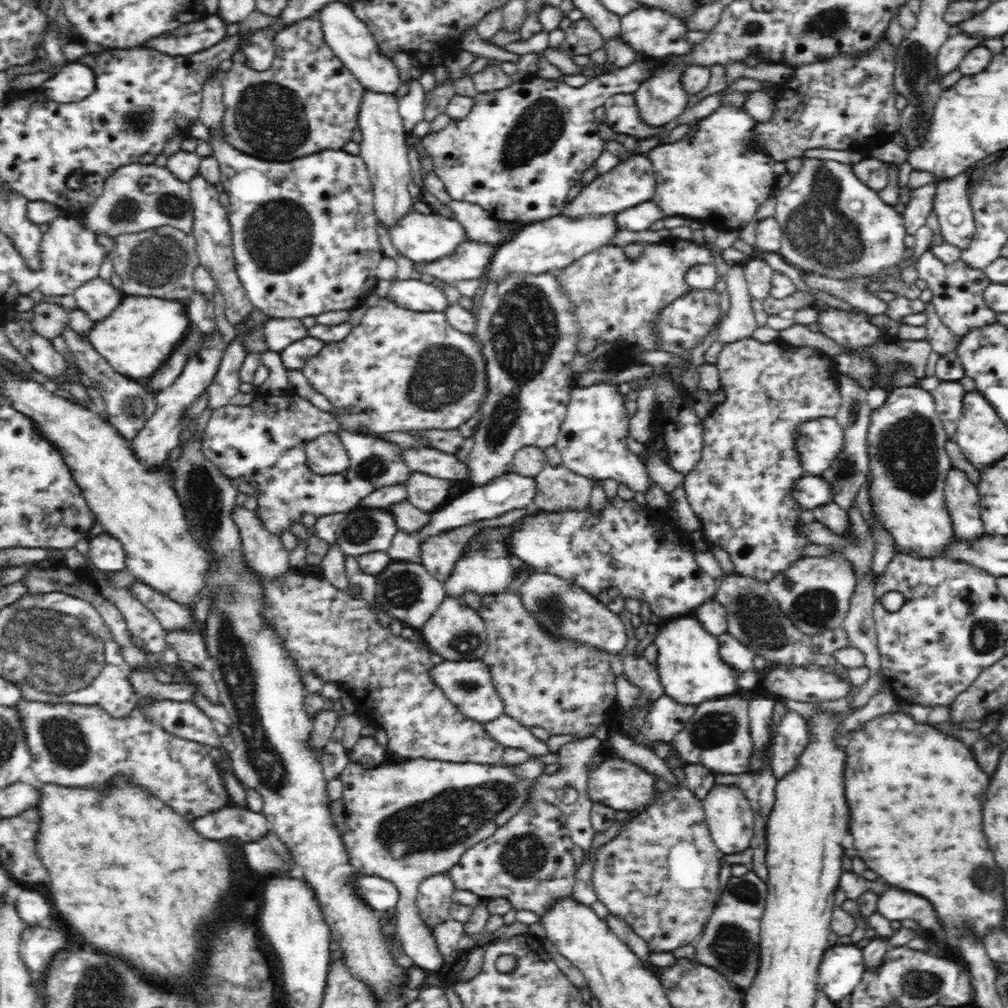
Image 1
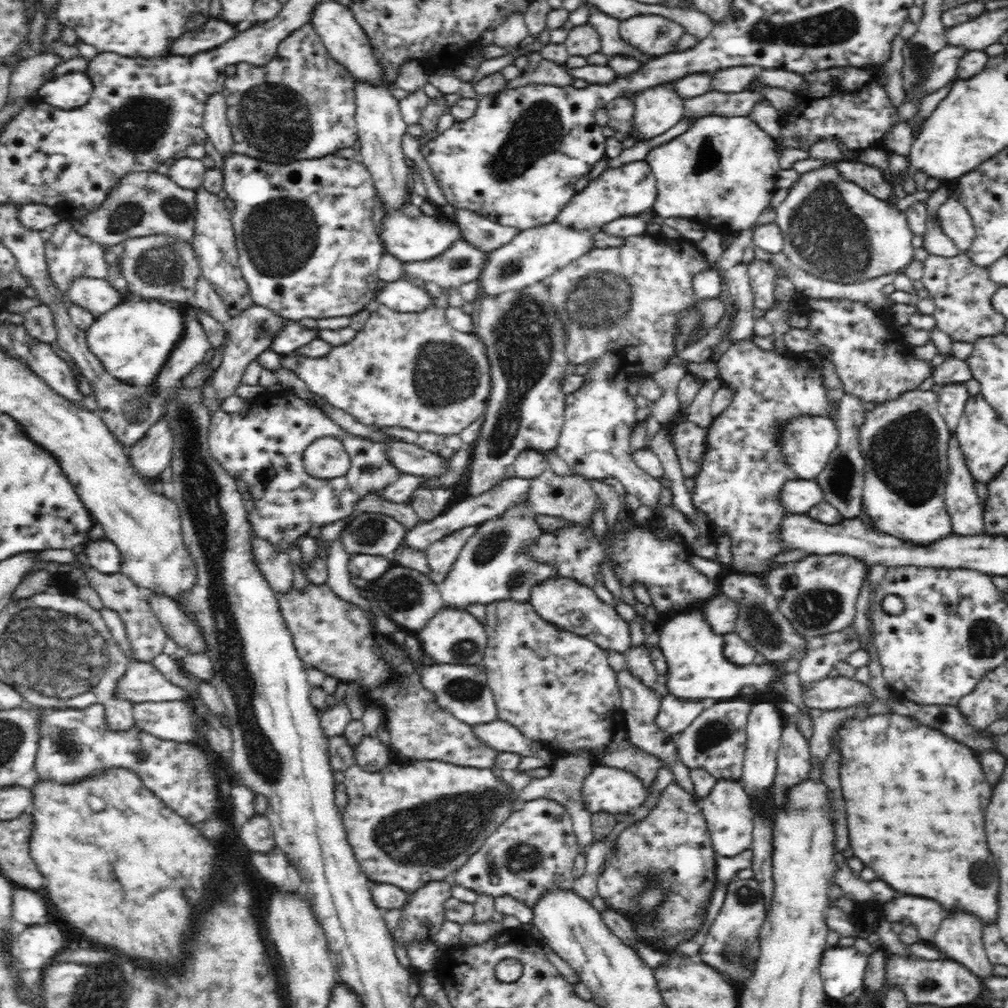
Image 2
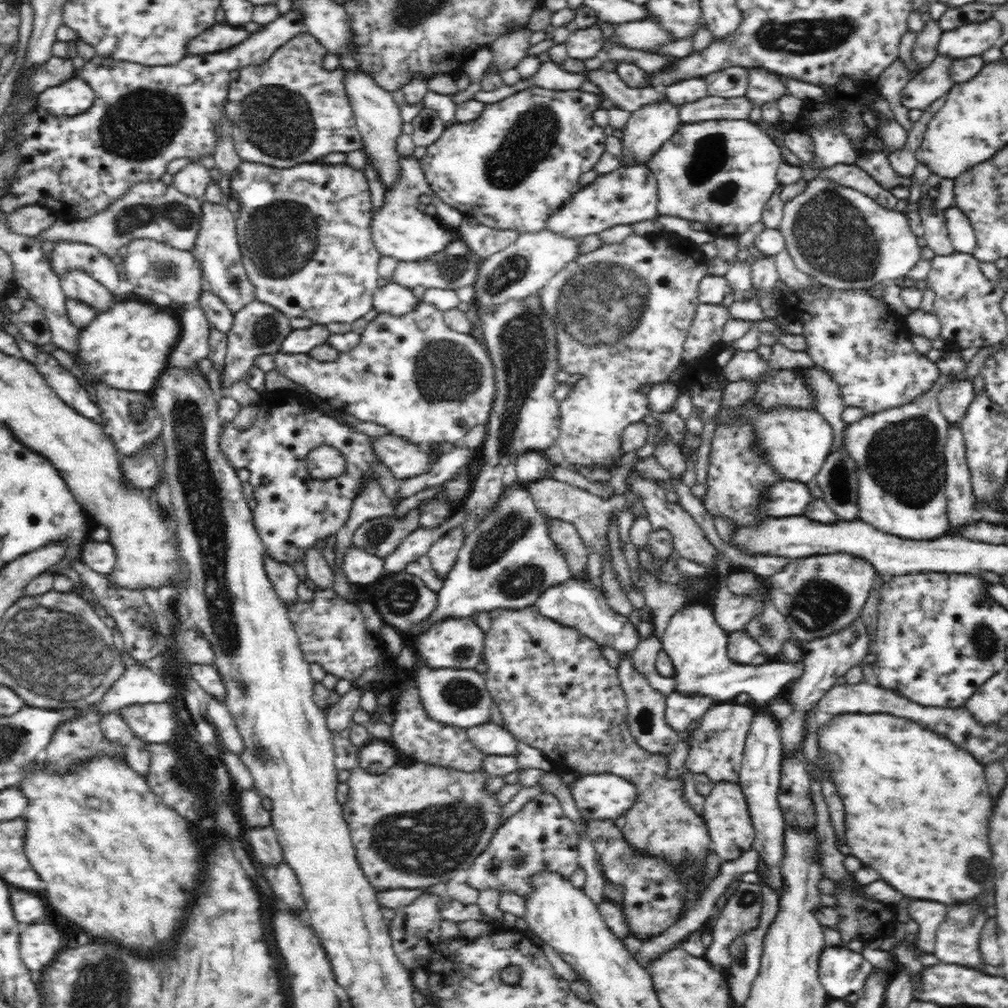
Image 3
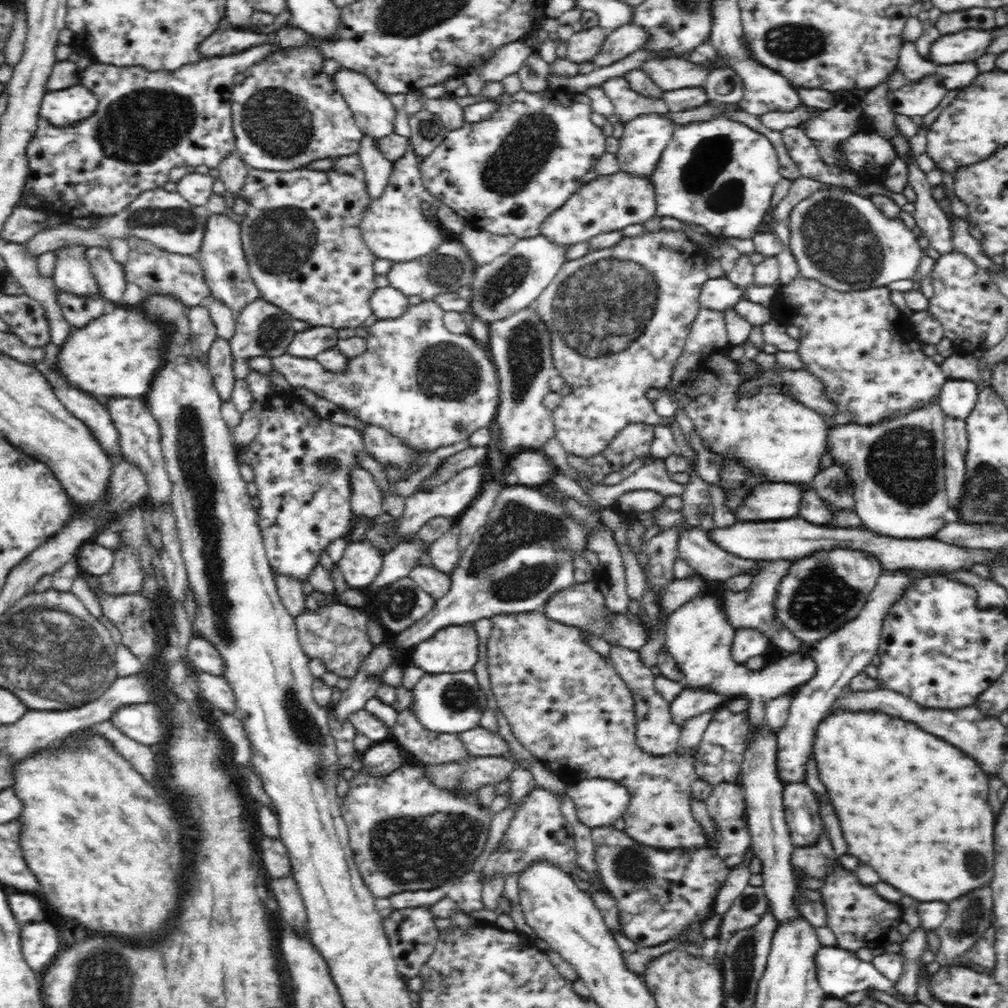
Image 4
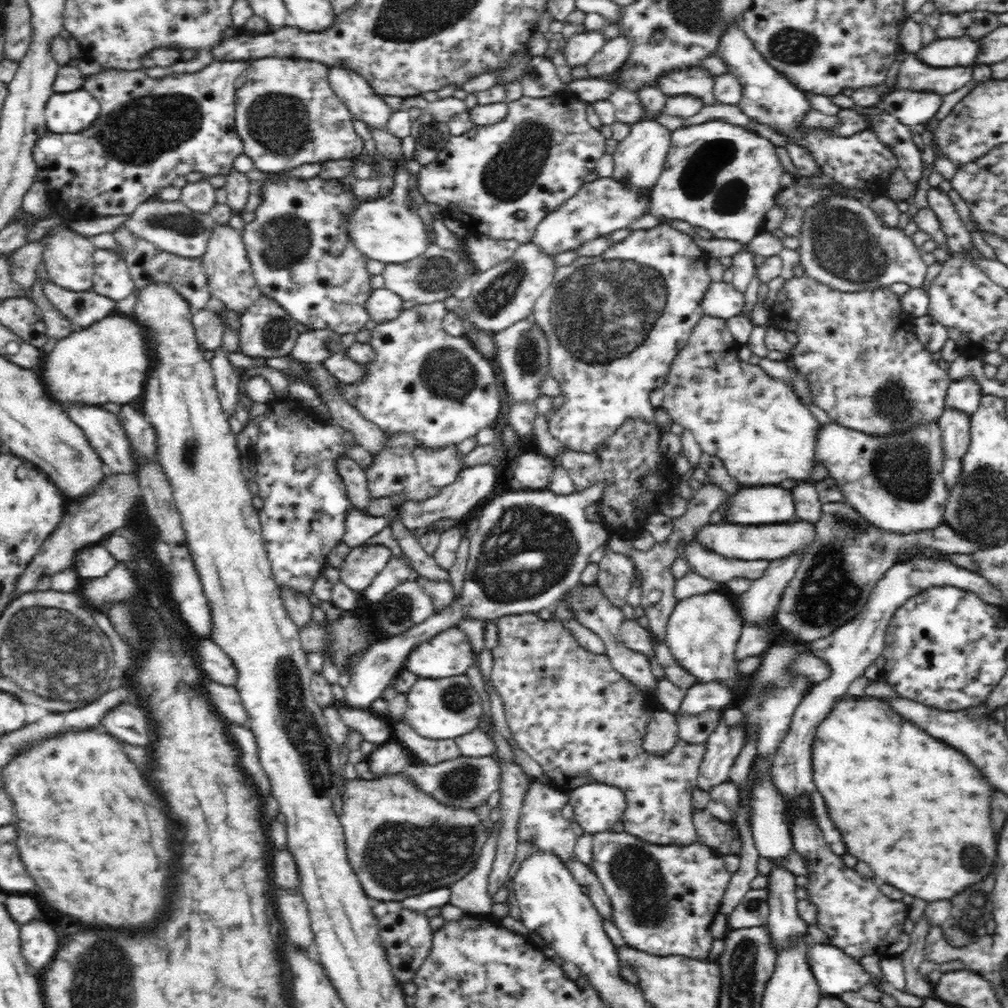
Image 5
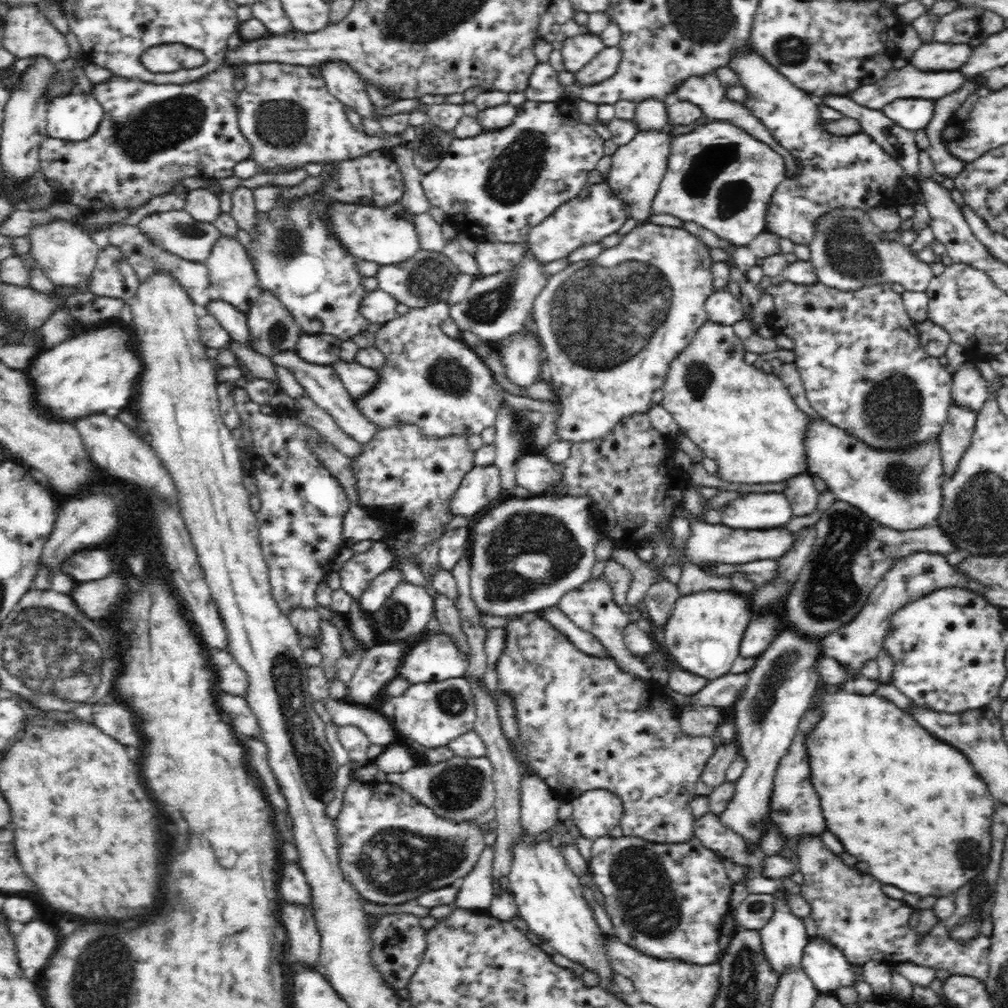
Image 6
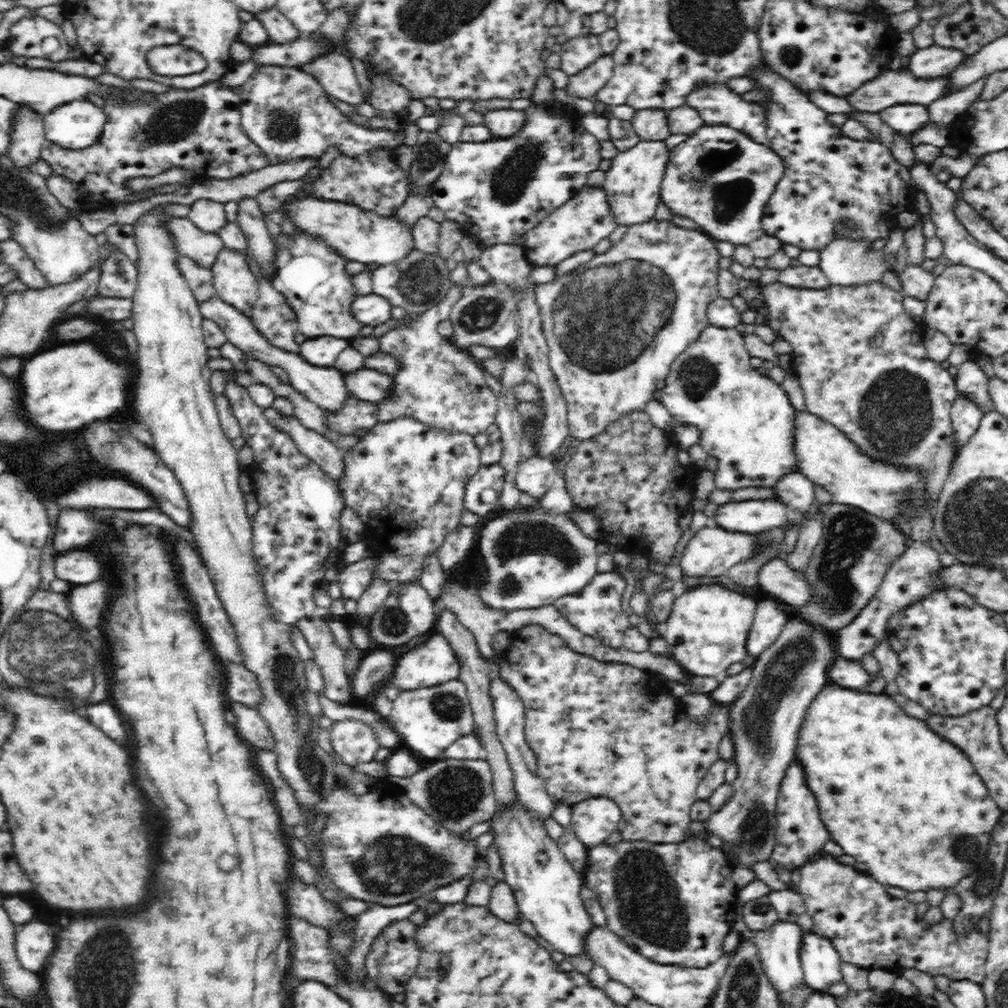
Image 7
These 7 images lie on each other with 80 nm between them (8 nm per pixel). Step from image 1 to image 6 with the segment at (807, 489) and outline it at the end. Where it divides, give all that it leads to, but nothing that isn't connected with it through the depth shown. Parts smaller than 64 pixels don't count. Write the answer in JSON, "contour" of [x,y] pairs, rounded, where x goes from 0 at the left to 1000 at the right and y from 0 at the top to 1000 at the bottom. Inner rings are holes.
{"contour":[[[772,488],[740,490],[713,507],[714,520],[732,526],[776,524],[788,512],[784,498]]]}

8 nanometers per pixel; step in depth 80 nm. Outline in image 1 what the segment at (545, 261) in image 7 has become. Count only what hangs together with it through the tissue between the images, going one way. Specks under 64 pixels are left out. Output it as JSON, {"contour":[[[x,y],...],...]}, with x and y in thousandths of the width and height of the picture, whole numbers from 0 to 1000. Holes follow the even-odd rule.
{"contour":[[[625,153],[621,158],[615,159],[605,171],[593,174],[580,184],[575,191],[562,202],[558,211],[564,215],[612,211],[624,204],[647,197],[651,184],[649,166],[643,153]]]}

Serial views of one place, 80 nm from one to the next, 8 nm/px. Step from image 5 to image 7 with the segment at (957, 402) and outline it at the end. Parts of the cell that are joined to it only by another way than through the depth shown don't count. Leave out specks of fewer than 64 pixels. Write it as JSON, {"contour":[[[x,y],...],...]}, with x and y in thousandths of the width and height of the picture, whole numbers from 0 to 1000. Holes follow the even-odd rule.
{"contour":[[[960,358],[949,363],[947,382],[953,392],[959,393],[967,399],[974,407],[982,403],[982,392],[980,392],[981,375],[978,370],[966,358]]]}

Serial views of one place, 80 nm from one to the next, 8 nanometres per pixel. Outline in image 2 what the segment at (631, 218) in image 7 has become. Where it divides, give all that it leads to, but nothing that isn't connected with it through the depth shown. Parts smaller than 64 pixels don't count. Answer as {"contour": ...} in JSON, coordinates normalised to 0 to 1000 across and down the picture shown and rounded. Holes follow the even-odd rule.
{"contour":[[[667,82],[637,89],[629,99],[629,127],[623,136],[633,143],[661,133],[677,119],[679,101]]]}

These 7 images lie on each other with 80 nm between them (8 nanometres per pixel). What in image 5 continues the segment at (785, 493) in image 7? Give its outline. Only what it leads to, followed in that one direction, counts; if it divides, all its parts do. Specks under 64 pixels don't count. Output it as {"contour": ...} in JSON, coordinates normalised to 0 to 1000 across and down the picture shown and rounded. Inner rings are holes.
{"contour":[[[805,476],[791,478],[790,482],[784,486],[788,496],[790,513],[808,521],[813,516],[816,504],[810,482]]]}

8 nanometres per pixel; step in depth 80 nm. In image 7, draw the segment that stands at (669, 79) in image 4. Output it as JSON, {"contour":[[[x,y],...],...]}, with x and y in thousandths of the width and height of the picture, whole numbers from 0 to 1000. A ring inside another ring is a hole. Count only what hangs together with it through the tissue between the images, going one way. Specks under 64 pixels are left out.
{"contour":[[[720,83],[694,85],[682,95],[682,104],[692,110],[699,124],[723,124],[748,138],[752,143],[762,145],[761,110],[758,109],[757,104],[738,99]]]}

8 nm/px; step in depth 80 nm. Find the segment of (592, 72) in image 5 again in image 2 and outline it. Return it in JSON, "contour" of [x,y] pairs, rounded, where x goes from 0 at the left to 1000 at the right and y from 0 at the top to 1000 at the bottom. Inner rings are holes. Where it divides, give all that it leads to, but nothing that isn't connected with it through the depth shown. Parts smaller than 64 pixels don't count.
{"contour":[[[629,16],[614,25],[614,35],[628,48],[645,57],[672,52],[671,42],[680,29],[657,16]]]}

